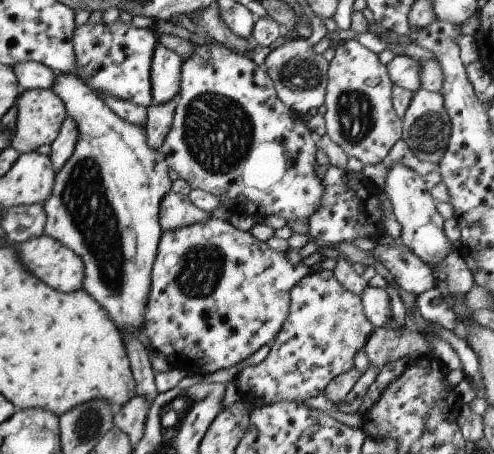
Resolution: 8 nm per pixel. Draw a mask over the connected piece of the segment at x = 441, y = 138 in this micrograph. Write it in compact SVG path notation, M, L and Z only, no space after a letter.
M418 89L413 93L410 104L403 116L401 138L407 143L418 160L439 163L444 156L451 137L451 120L441 92Z

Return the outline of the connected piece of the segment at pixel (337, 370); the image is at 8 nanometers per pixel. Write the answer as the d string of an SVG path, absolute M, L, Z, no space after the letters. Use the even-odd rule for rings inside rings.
M320 270L310 273L292 288L289 315L284 321L282 330L273 340L274 344L268 356L258 365L246 367L236 376L234 381L241 401L253 404L257 408L282 401L296 401L302 404L312 396L323 394L333 378L354 368L355 352L364 348L374 329L365 315L361 295L345 289L337 281L333 271Z

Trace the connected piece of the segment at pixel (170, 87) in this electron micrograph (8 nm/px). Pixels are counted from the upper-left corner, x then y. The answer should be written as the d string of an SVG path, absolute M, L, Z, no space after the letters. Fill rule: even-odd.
M162 44L152 57L151 91L153 105L166 104L179 94L183 59Z

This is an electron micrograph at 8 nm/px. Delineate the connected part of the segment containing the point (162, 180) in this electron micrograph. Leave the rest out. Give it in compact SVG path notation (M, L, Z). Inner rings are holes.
M55 72L55 74L55 81L51 89L64 103L67 116L77 124L79 137L72 156L56 173L55 183L50 196L43 202L47 214L45 234L53 239L59 240L64 246L72 249L80 256L85 266L85 273L82 281L83 289L88 292L90 296L93 296L100 303L100 306L112 317L112 320L121 332L121 336L125 342L126 333L134 333L137 336L139 331L142 330L138 327L143 326L143 314L145 311L145 304L148 302L148 293L151 283L151 270L157 255L160 235L163 233L159 221L160 203L172 186L172 181L170 180L170 176L168 176L170 168L167 165L163 153L150 148L150 145L147 143L144 127L139 127L122 120L115 112L112 112L112 109L78 75L74 73L58 72Z

